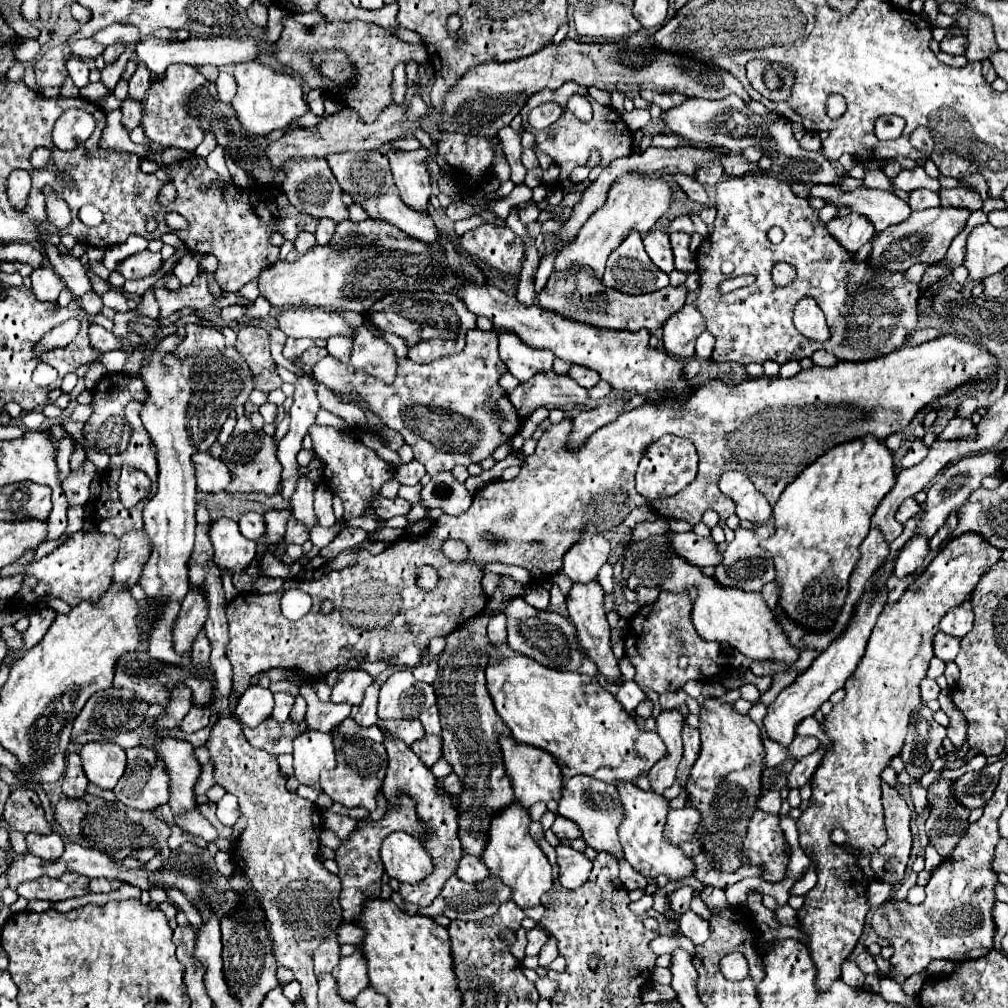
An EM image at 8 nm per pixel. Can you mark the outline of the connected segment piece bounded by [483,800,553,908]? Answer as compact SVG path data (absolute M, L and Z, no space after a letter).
M515 800L491 818L489 826L489 842L483 852L483 862L489 866L491 874L499 876L513 888L513 902L521 908L537 906L541 894L545 894L553 884L551 864L543 856L543 850L535 844L535 840L529 836L529 824L531 816L529 812Z

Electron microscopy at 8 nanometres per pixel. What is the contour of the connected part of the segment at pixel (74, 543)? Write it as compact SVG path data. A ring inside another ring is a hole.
M75 532L59 548L27 568L27 580L17 592L17 604L37 606L41 598L55 596L69 606L81 600L99 600L113 578L113 562L119 552L119 538L101 536L101 532Z

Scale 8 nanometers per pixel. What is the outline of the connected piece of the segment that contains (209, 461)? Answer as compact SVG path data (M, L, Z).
M209 452L193 454L193 468L197 478L197 488L205 494L225 490L231 480L229 468L219 458L213 458Z

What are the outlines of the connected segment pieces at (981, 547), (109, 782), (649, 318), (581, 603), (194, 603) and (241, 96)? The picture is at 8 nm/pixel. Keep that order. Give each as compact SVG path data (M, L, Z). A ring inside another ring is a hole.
M965 534L959 536L957 540L951 540L929 564L927 572L923 572L921 578L917 578L917 584L913 584L913 588L909 588L909 592L905 592L905 596L901 596L897 604L887 604L883 608L867 642L863 660L845 682L845 692L847 692L845 698L833 706L833 710L823 722L823 730L833 740L833 748L827 750L819 770L811 780L811 788L813 788L811 806L797 820L801 848L807 850L807 856L813 862L817 862L817 876L819 876L817 886L805 896L805 906L797 914L801 920L801 932L805 932L811 940L809 952L817 966L817 986L821 990L827 990L829 984L841 976L841 962L847 960L857 940L861 938L865 914L869 912L867 880L857 866L857 858L843 852L837 844L833 844L831 832L835 828L843 828L847 834L847 844L859 848L865 858L869 858L871 852L875 852L879 846L885 844L887 834L883 826L883 806L881 806L881 770L889 766L889 760L893 756L901 754L909 716L921 708L919 684L927 676L929 660L935 656L933 636L939 630L941 616L945 616L945 612L949 612L957 604L965 602L975 590L983 572L991 568L995 562L999 562L999 558L1001 558L1001 550L993 548L991 544L985 544L981 536Z
M87 742L81 752L81 764L89 782L113 790L125 772L125 750L113 742Z
M577 272L577 276L567 276L553 288L553 292L541 290L537 304L543 308L555 310L563 316L569 316L579 322L589 322L599 328L613 328L613 330L657 330L661 324L671 316L671 312L679 312L685 304L687 298L687 288L685 284L681 286L667 286L651 294L641 294L641 296L629 296L611 288L605 288L601 280L593 280L593 276L585 276L585 272Z
M591 580L587 584L575 582L571 586L571 590L569 590L569 596L567 596L567 614L569 614L569 620L573 622L573 626L577 628L579 644L583 646L587 656L597 664L599 672L607 680L613 680L613 678L619 678L621 672L619 672L619 666L617 666L617 658L613 656L611 646L609 646L611 630L609 630L609 624L607 624L607 618L605 618L603 598L605 598L605 592L603 592L603 588L601 588L601 584L597 580Z
M189 590L187 596L181 600L181 612L173 626L173 648L177 654L189 652L197 634L201 632L207 620L207 604L205 596L199 590Z
M247 62L237 64L233 70L233 76L237 80L237 94L231 100L237 118L241 120L243 128L255 136L265 136L271 130L279 130L289 126L293 120L303 116L309 106L303 100L303 86L297 76L275 72L269 66L263 66L259 62Z

